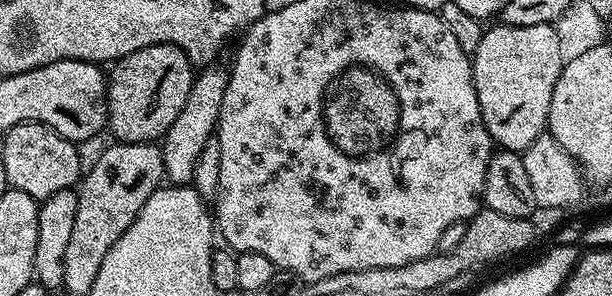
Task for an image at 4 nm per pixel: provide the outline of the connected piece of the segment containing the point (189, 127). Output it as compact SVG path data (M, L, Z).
M210 65L199 70L194 77L192 93L188 93L188 101L184 109L180 109L180 117L172 121L172 129L160 140L162 149L162 170L165 178L174 185L186 185L193 180L196 161L200 161L200 153L204 153L204 145L212 141L218 126L218 110L224 97L224 89L228 89L230 72L224 66Z

